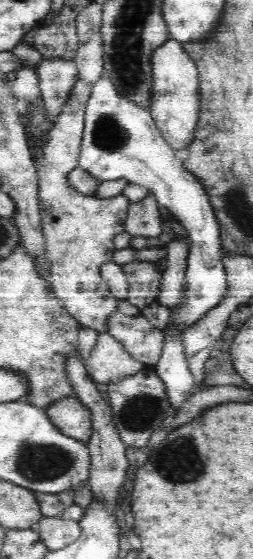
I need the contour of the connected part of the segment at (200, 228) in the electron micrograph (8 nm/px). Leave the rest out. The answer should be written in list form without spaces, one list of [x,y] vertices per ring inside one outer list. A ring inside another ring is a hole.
[[[102,74],[92,85],[86,105],[84,130],[78,167],[96,177],[98,181],[126,180],[149,190],[160,207],[166,207],[175,220],[186,229],[189,255],[185,273],[184,300],[171,310],[170,322],[162,330],[166,335],[180,335],[200,318],[218,306],[227,294],[227,276],[222,261],[220,227],[215,210],[205,188],[184,168],[174,155],[174,149],[157,132],[149,110],[142,110],[135,102],[122,96],[118,89]]]

